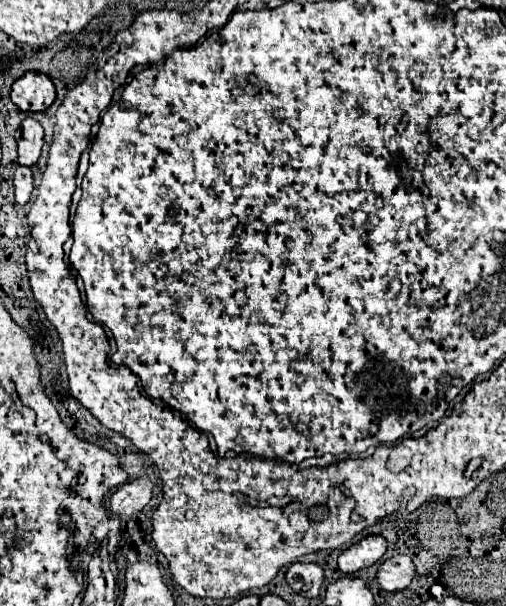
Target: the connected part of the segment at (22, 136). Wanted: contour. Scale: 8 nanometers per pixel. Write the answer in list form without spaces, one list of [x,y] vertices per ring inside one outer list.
[[[25,119],[17,131],[17,153],[19,165],[37,163],[43,147],[43,127],[35,119]]]

